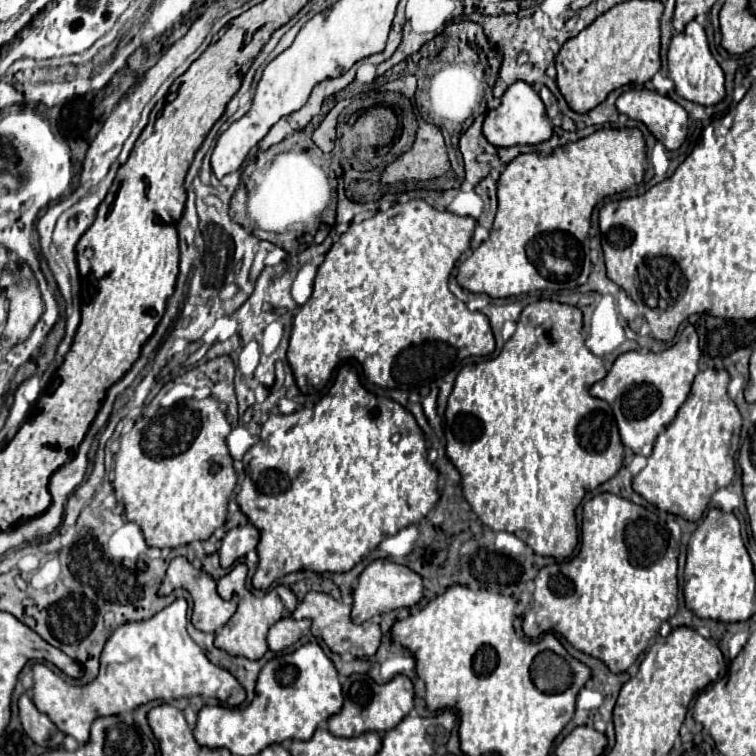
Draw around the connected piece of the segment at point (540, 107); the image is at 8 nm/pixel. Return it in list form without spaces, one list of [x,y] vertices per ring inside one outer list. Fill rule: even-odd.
[[[515,82],[511,84],[505,94],[501,96],[501,102],[497,108],[489,110],[483,122],[483,134],[493,146],[513,146],[513,144],[541,144],[551,138],[553,124],[545,112],[545,104],[541,96],[527,84],[527,82]]]

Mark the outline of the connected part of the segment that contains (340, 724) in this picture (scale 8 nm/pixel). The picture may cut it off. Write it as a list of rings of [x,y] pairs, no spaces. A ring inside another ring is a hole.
[[[349,674],[341,680],[343,680],[343,696],[345,696],[343,708],[341,712],[333,714],[333,718],[327,720],[327,728],[335,736],[351,738],[367,730],[387,732],[393,726],[397,726],[397,722],[401,722],[401,718],[405,718],[413,710],[413,684],[403,674],[395,676],[393,680],[385,684],[373,682],[367,674]]]

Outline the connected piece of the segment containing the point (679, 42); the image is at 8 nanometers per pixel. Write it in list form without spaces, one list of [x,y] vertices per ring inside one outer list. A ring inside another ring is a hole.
[[[695,20],[685,26],[685,30],[673,36],[669,46],[669,78],[675,82],[675,90],[685,100],[691,100],[701,106],[713,106],[725,98],[725,76],[717,60],[709,50],[705,30]]]

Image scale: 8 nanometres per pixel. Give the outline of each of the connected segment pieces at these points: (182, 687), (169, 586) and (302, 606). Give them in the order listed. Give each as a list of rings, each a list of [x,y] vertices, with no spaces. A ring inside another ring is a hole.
[[[177,598],[163,610],[159,610],[155,616],[149,620],[141,622],[125,622],[113,630],[113,634],[107,638],[105,648],[101,652],[101,668],[99,674],[93,682],[85,686],[73,686],[67,684],[61,676],[57,676],[53,670],[49,670],[45,664],[35,662],[33,664],[33,702],[35,706],[49,714],[53,718],[53,724],[65,732],[71,734],[79,744],[85,744],[89,740],[89,726],[95,718],[99,716],[111,716],[111,714],[123,714],[131,712],[133,708],[147,704],[151,700],[171,700],[171,698],[185,698],[185,696],[207,696],[207,698],[217,698],[221,702],[227,702],[229,696],[233,694],[233,706],[239,706],[245,700],[245,690],[237,682],[233,674],[227,670],[215,666],[209,662],[209,658],[203,654],[203,650],[191,640],[191,636],[185,630],[187,626],[187,602],[185,598]]]
[[[183,556],[171,560],[171,564],[169,564],[169,568],[167,568],[167,576],[165,576],[163,584],[161,584],[159,594],[167,594],[167,592],[171,592],[171,590],[175,590],[175,588],[181,588],[181,586],[187,588],[187,590],[191,592],[191,596],[193,596],[194,606],[191,622],[193,626],[195,626],[197,630],[201,630],[201,632],[215,632],[215,630],[219,630],[219,628],[233,616],[233,612],[235,612],[235,608],[237,608],[237,598],[223,600],[223,598],[217,594],[217,582],[213,580],[213,576],[207,574],[205,570],[193,568],[193,564],[191,564],[187,558],[183,558]]]
[[[307,592],[307,596],[295,608],[293,618],[295,620],[311,618],[313,620],[313,626],[311,626],[313,636],[321,638],[329,646],[329,650],[335,654],[349,652],[355,658],[371,658],[381,644],[381,628],[377,622],[367,620],[363,624],[355,624],[351,620],[351,606],[343,604],[341,600],[335,600],[333,596],[329,596],[325,592]]]

